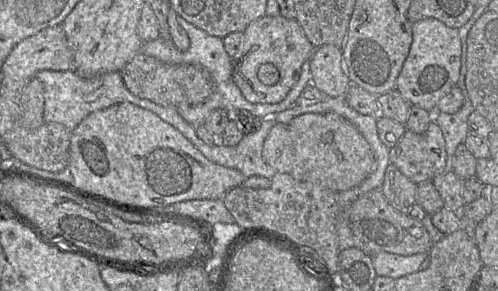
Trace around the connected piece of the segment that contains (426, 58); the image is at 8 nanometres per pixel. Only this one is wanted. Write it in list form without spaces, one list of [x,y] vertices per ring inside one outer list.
[[[437,17],[414,21],[413,40],[399,79],[399,90],[413,107],[434,117],[439,111],[443,96],[458,86],[462,62],[463,43],[458,27],[452,27]]]

